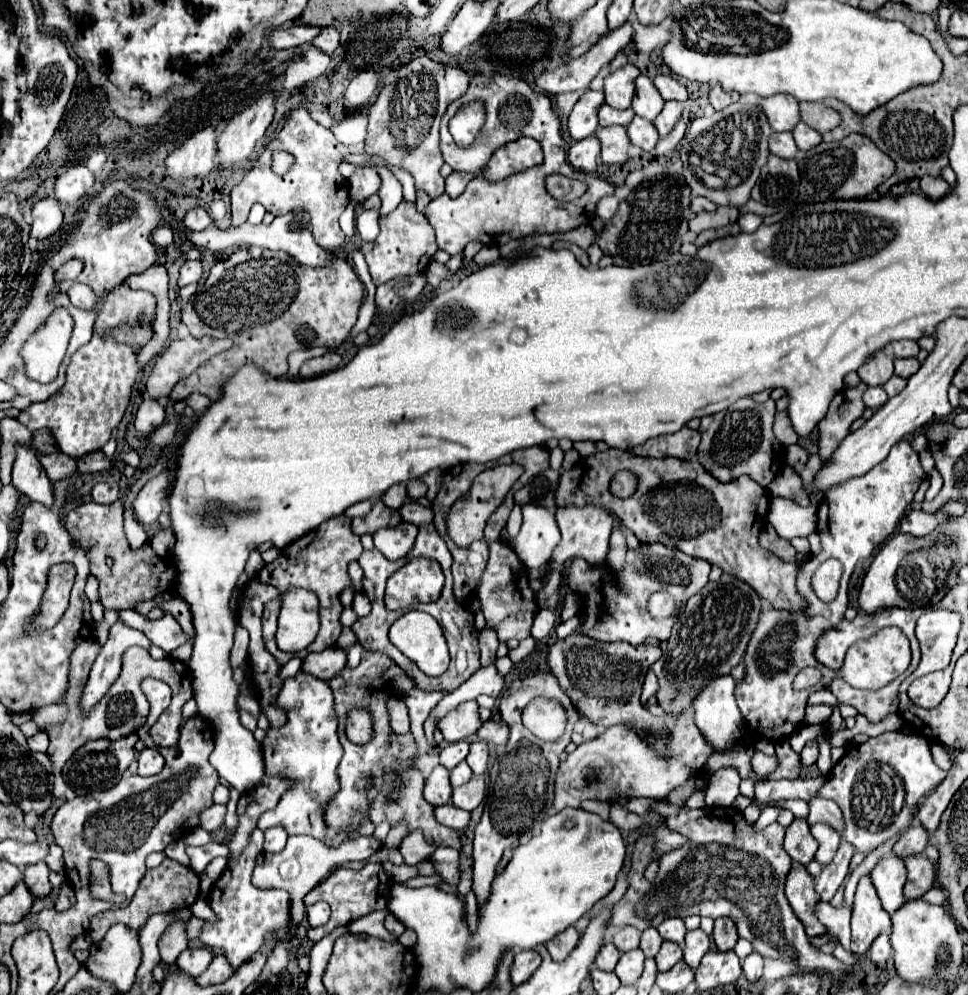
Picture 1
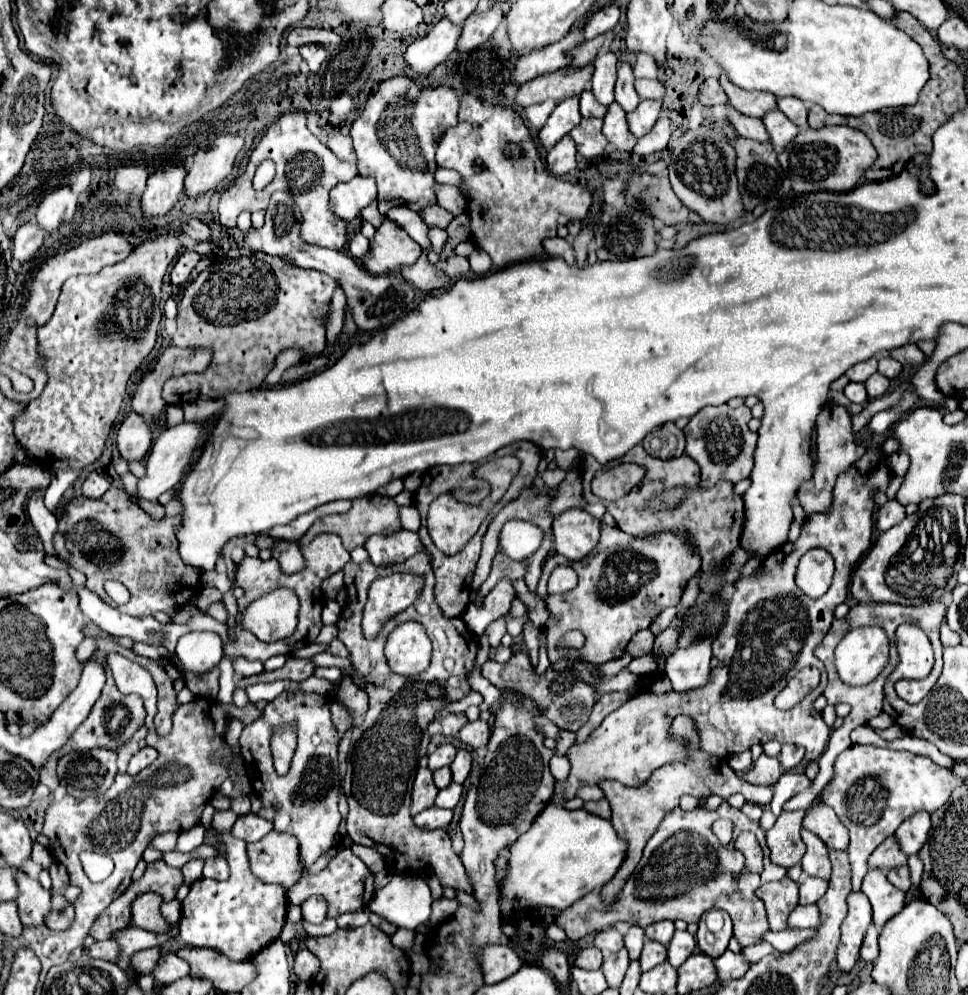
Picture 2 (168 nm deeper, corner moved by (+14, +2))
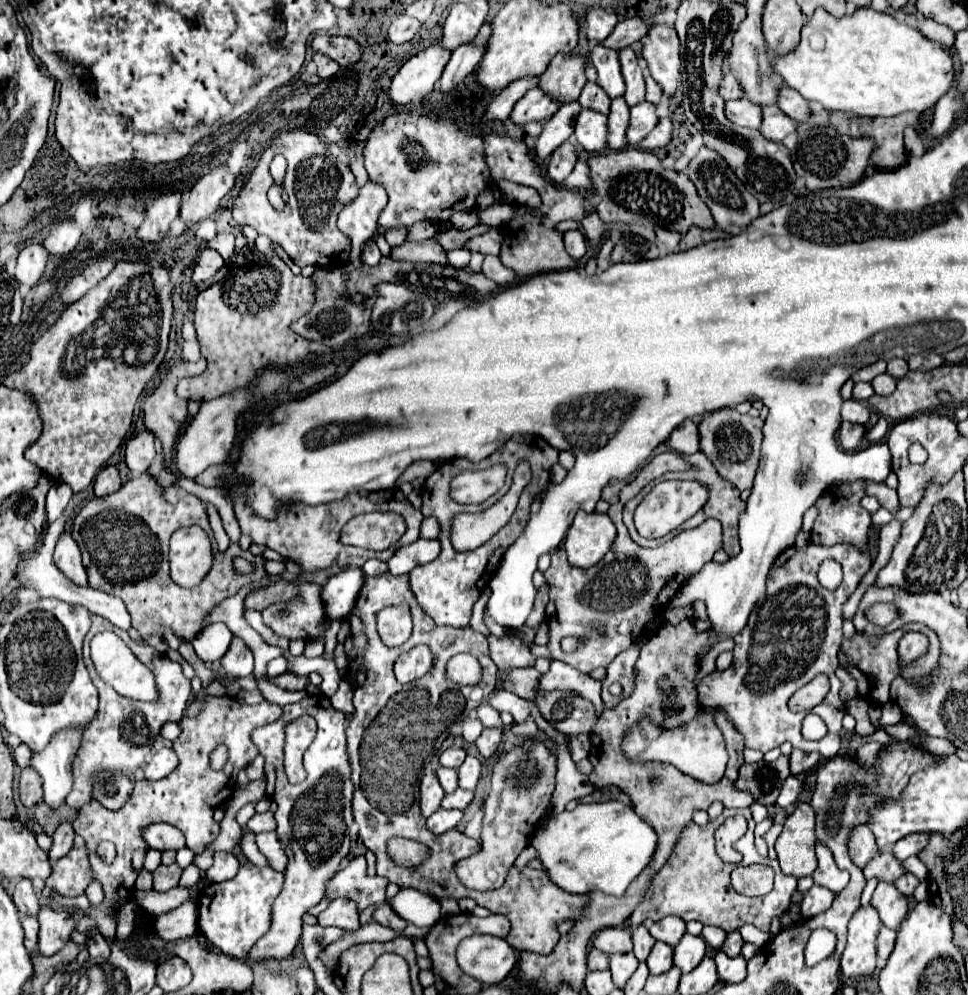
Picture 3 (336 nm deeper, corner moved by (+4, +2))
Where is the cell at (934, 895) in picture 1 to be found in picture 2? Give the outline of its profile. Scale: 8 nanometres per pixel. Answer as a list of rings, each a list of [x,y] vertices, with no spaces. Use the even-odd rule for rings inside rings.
[[[870,869],[862,883],[862,893],[872,903],[872,919],[878,929],[886,925],[886,921],[900,913],[906,904],[906,894],[890,885],[884,873],[880,869]]]

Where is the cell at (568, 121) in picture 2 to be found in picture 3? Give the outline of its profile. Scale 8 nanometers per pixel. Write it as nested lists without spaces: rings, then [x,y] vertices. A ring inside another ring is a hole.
[[[578,101],[564,103],[558,109],[558,113],[552,115],[544,123],[544,131],[536,139],[536,147],[534,147],[534,151],[540,159],[550,157],[574,133],[574,117],[578,117],[580,111],[582,111],[582,107],[578,105]]]

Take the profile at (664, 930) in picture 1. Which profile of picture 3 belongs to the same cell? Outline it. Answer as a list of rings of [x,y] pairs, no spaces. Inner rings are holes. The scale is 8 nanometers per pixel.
[[[666,917],[662,921],[656,921],[650,927],[650,935],[656,937],[658,941],[664,941],[668,945],[678,945],[682,935],[686,933],[686,923],[680,917]]]

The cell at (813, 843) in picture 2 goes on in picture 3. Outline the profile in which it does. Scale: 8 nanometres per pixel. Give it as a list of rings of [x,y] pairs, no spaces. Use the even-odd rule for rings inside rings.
[[[820,841],[816,843],[816,857],[818,857],[818,867],[812,875],[814,883],[830,889],[832,893],[842,891],[848,885],[848,873],[838,869],[830,849],[826,849],[826,845],[822,845]]]

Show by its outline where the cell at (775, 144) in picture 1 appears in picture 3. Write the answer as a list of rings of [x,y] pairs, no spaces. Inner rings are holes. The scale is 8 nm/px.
[[[736,99],[736,101],[726,101],[726,117],[740,127],[750,127],[750,129],[760,129],[762,125],[762,111],[758,105],[750,103],[748,99]]]

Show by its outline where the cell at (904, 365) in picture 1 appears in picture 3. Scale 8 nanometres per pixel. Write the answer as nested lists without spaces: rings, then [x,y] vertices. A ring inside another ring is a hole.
[[[890,359],[888,361],[888,375],[892,375],[894,379],[900,379],[908,373],[908,363],[906,359]]]

